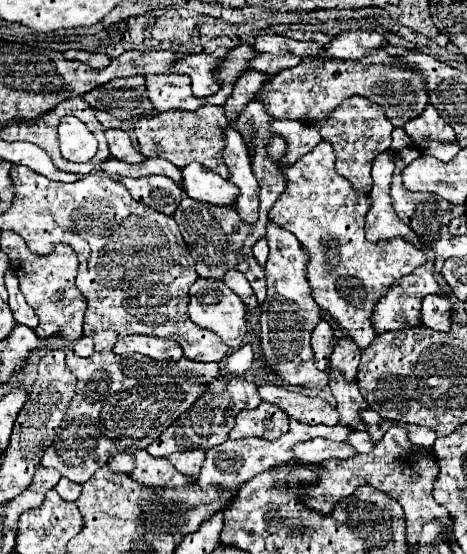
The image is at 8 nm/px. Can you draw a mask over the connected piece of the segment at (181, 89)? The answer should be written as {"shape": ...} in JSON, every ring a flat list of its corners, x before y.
{"shape":[[168,74,168,76,146,76,148,98,156,112,164,110,196,111,208,100,197,98,191,89,189,76]]}

